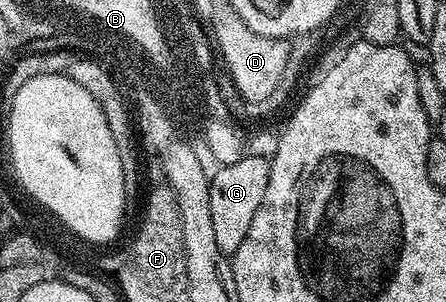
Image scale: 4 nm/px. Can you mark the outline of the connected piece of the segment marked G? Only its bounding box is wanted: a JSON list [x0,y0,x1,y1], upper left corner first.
[210,153,270,256]

